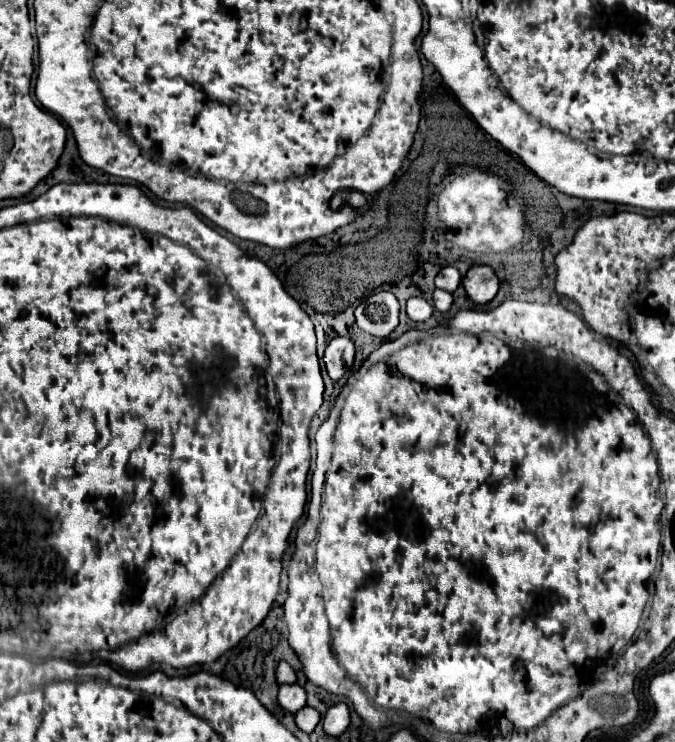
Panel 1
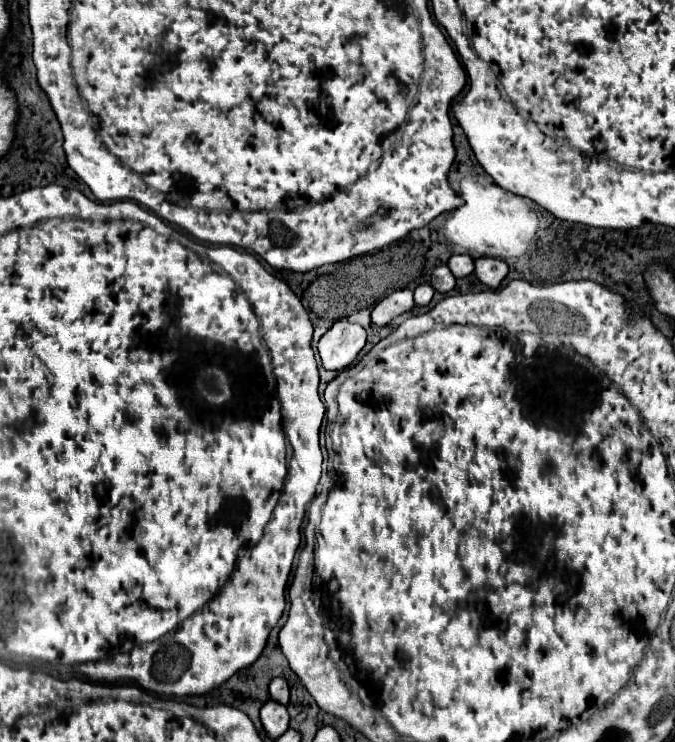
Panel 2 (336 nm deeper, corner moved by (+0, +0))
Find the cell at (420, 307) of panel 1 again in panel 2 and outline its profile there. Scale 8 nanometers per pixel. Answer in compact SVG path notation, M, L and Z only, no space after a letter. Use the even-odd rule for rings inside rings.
M421 284L415 288L415 304L419 306L427 306L433 298L433 288L429 284Z

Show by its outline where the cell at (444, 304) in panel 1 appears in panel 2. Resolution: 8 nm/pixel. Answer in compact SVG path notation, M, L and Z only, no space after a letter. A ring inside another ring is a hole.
M439 266L433 270L431 274L431 286L441 292L441 294L447 294L455 288L455 276L451 274L451 270L447 266Z

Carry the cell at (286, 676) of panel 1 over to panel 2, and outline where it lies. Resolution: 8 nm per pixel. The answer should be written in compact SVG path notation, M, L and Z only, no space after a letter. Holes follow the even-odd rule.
M273 678L271 684L269 684L269 694L271 694L273 700L279 700L281 704L287 704L289 702L289 686L287 686L287 680Z

